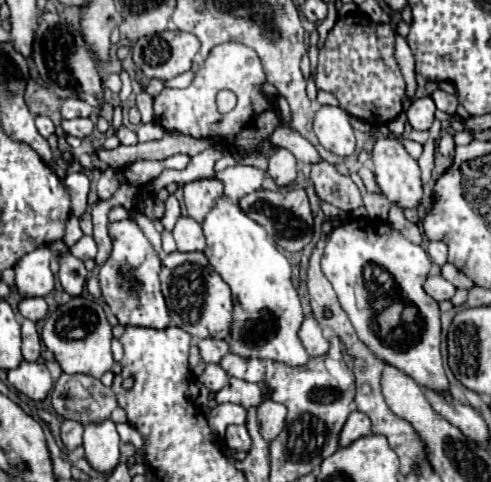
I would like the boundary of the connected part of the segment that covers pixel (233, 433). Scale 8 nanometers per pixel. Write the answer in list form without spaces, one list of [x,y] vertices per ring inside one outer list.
[[[227,426],[227,446],[231,450],[247,452],[251,448],[251,436],[247,432],[247,426]]]

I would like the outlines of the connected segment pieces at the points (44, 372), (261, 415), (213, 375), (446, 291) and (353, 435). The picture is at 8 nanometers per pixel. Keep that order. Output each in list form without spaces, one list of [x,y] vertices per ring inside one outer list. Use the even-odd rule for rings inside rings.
[[[23,360],[9,372],[9,384],[31,400],[45,400],[53,390],[53,378],[43,362]]]
[[[267,398],[263,404],[259,404],[257,420],[261,426],[261,436],[267,442],[271,442],[283,430],[285,416],[287,416],[287,408],[283,404],[271,400],[271,398]]]
[[[207,364],[203,374],[199,376],[199,380],[211,390],[211,392],[219,392],[225,384],[227,384],[227,372],[219,366],[219,364]]]
[[[429,276],[423,284],[425,292],[435,298],[437,302],[441,300],[449,300],[453,294],[455,294],[455,286],[451,282],[447,282],[443,276]]]
[[[351,412],[345,426],[343,426],[343,434],[339,436],[339,444],[341,446],[349,446],[351,442],[355,442],[361,436],[371,434],[371,420],[367,414],[363,412]]]

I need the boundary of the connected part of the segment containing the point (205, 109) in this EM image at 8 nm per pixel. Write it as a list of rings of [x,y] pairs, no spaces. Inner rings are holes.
[[[233,42],[219,44],[211,50],[205,64],[197,70],[197,76],[191,82],[191,86],[183,90],[163,88],[161,94],[155,96],[155,120],[161,122],[165,130],[175,130],[181,134],[189,134],[193,138],[237,134],[237,138],[219,138],[219,140],[231,142],[233,150],[261,148],[265,154],[269,154],[271,150],[269,136],[279,124],[283,124],[283,120],[277,114],[273,100],[269,100],[259,90],[263,82],[265,82],[265,74],[255,50],[243,44],[233,44]],[[223,72],[237,72],[237,78],[227,76]],[[223,88],[233,90],[237,94],[237,106],[227,114],[221,114],[215,104],[215,94]]]

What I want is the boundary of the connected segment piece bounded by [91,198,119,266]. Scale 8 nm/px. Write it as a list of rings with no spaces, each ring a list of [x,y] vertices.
[[[111,198],[111,200],[101,200],[97,202],[97,206],[93,208],[93,240],[97,244],[97,256],[95,256],[95,262],[97,266],[101,266],[109,254],[111,254],[111,238],[107,234],[107,212],[111,210],[111,206],[119,204],[119,198]]]

